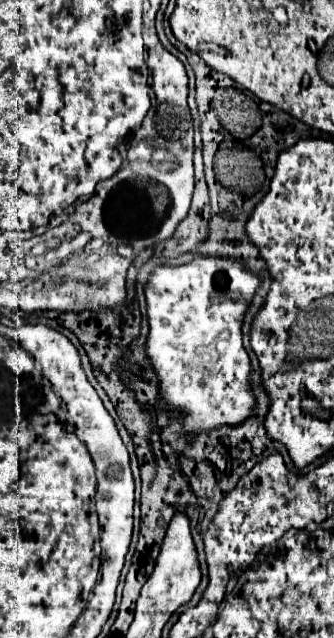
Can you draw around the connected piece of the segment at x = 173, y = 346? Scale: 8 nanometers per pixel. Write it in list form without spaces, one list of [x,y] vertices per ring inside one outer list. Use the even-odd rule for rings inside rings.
[[[196,259],[182,267],[158,267],[146,283],[148,303],[148,343],[146,351],[152,359],[156,375],[160,379],[160,395],[168,409],[186,413],[184,433],[210,431],[218,425],[236,425],[250,417],[254,407],[254,395],[248,387],[250,359],[242,345],[240,323],[246,307],[250,305],[258,289],[258,277],[248,273],[240,263],[226,259]]]

